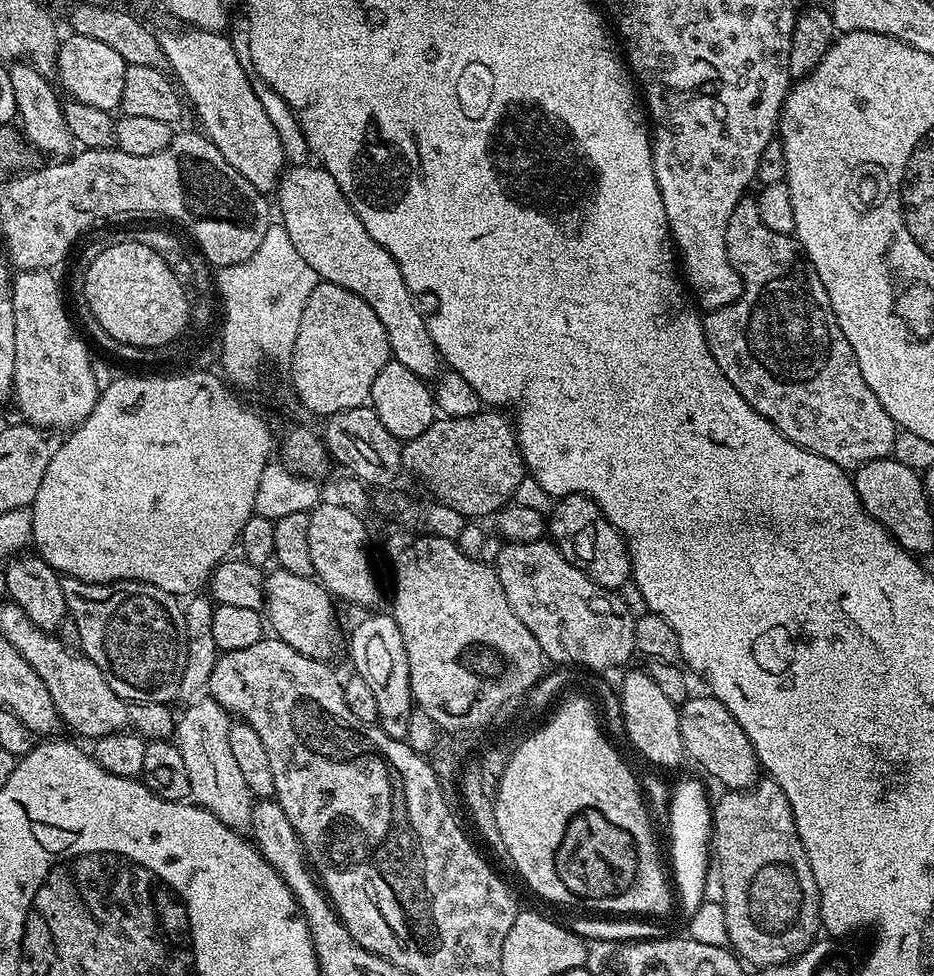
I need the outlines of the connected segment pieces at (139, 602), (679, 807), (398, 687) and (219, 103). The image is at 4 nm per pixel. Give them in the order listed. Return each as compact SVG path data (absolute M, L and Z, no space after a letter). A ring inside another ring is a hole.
M72 576L61 579L62 594L66 598L71 619L78 626L78 638L82 638L80 652L106 674L110 690L118 698L129 700L131 704L167 704L180 696L182 670L186 670L186 622L181 601L160 588L143 584L137 580L117 580L114 586L88 584L85 580L75 580Z
M696 778L680 781L671 791L668 816L668 834L670 836L670 872L678 904L682 906L685 917L692 917L705 899L706 870L710 868L710 839L712 828L712 802L708 800L703 784Z
M368 614L364 621L357 626L352 632L352 641L347 641L346 652L352 655L352 664L355 675L362 678L362 682L366 682L366 686L370 686L370 691L374 693L374 706L378 706L378 714L376 715L378 726L390 738L395 740L407 741L408 731L410 730L410 714L414 707L412 699L412 687L410 686L410 662L406 658L406 642L402 642L402 630L398 630L398 622L391 614L384 616L372 616L376 614Z
M180 26L177 29L177 32L161 31L158 37L167 67L190 108L192 103L192 108L200 119L199 127L208 140L214 142L214 146L218 146L222 158L226 158L226 162L230 162L230 166L234 166L234 170L238 170L238 174L242 174L246 182L250 182L259 192L275 193L276 185L280 183L280 177L286 168L282 138L278 138L274 122L266 118L266 110L262 110L262 102L258 102L258 94L254 94L249 69L244 68L242 62L238 62L237 45L232 45L227 40L227 35L219 32L207 32L201 28L187 26Z

